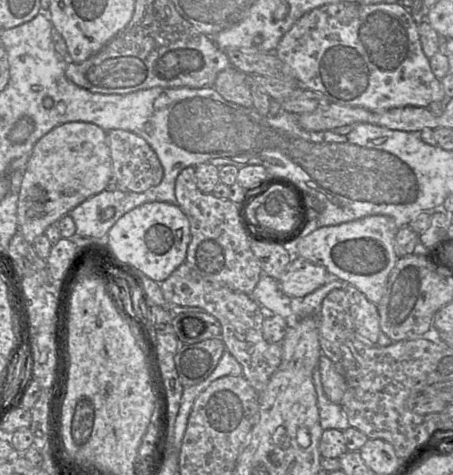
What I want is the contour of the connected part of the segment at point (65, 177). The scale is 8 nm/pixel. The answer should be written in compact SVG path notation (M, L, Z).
M69 122L44 135L26 164L17 201L18 231L29 244L72 209L106 190L112 177L107 132L93 123Z

